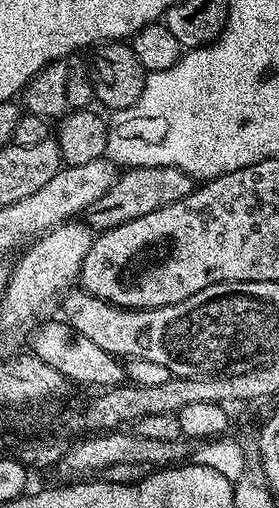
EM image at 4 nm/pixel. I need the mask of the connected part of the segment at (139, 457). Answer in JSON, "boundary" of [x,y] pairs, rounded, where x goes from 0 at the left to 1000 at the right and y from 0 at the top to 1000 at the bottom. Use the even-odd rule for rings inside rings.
{"boundary":[[[405,848],[355,856],[315,856],[258,886],[233,890],[208,909],[219,941],[301,943],[319,935],[358,935],[373,921],[409,911],[523,911],[541,919],[624,919],[677,906],[692,870],[674,864],[599,868],[595,864],[509,864],[473,848]]]}

